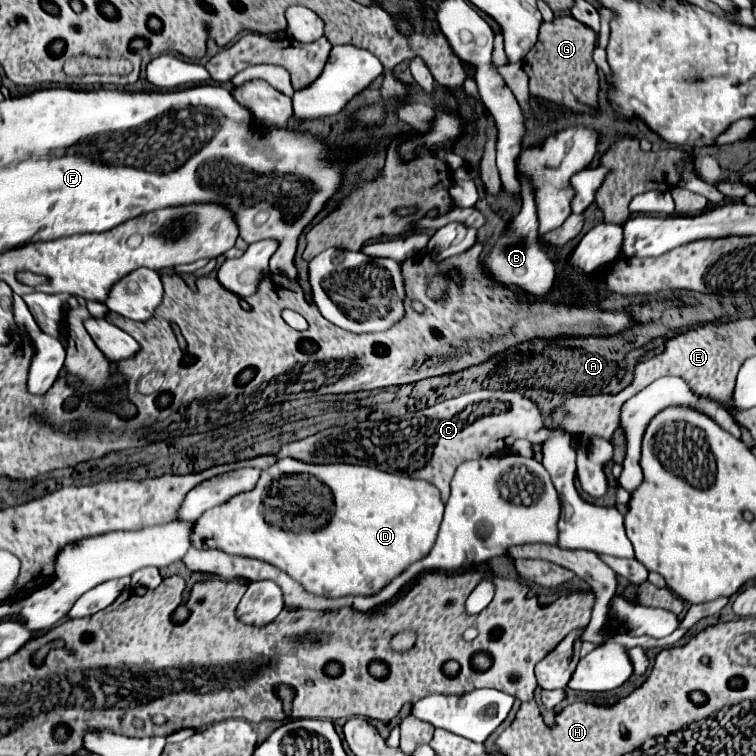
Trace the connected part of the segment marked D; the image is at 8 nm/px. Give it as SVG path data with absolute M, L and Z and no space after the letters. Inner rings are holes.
M282 458L282 460L276 460L270 468L260 472L260 478L252 490L240 492L240 494L232 496L230 500L226 500L224 504L214 506L208 512L204 512L192 526L190 544L194 548L202 546L202 548L212 548L212 550L222 550L226 554L264 560L264 562L280 568L282 572L286 572L296 582L300 582L302 588L314 596L326 596L326 598L372 596L372 594L378 594L382 588L386 588L396 576L400 576L408 568L408 564L422 560L430 552L432 542L436 540L436 532L440 528L442 514L444 514L444 504L440 500L440 492L436 486L428 484L426 480L388 474L388 472L382 472L382 470L376 470L370 466L358 466L358 464L310 464L310 462L302 462L296 458Z

